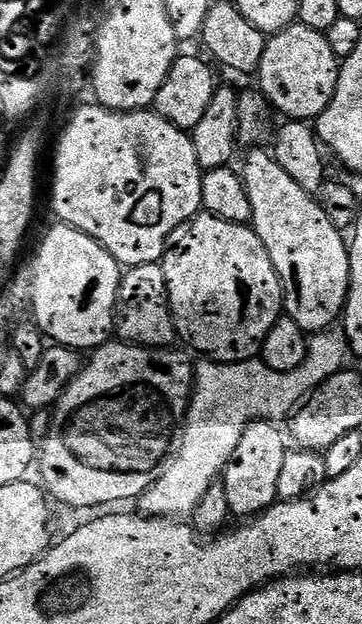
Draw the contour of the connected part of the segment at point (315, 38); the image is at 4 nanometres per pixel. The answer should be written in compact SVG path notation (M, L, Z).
M293 24L274 34L261 55L258 88L267 98L272 110L284 113L292 121L314 122L329 107L337 91L341 58L333 55L326 33L318 33L301 24Z

